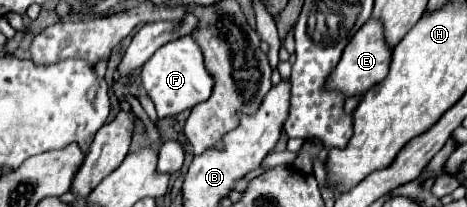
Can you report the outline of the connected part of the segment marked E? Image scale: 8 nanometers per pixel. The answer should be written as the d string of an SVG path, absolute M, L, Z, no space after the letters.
M369 19L345 47L339 65L335 67L331 79L327 81L327 87L341 91L345 97L367 93L373 85L377 85L387 77L389 65L391 65L391 53L393 53L393 47L385 41L383 23L379 19Z

